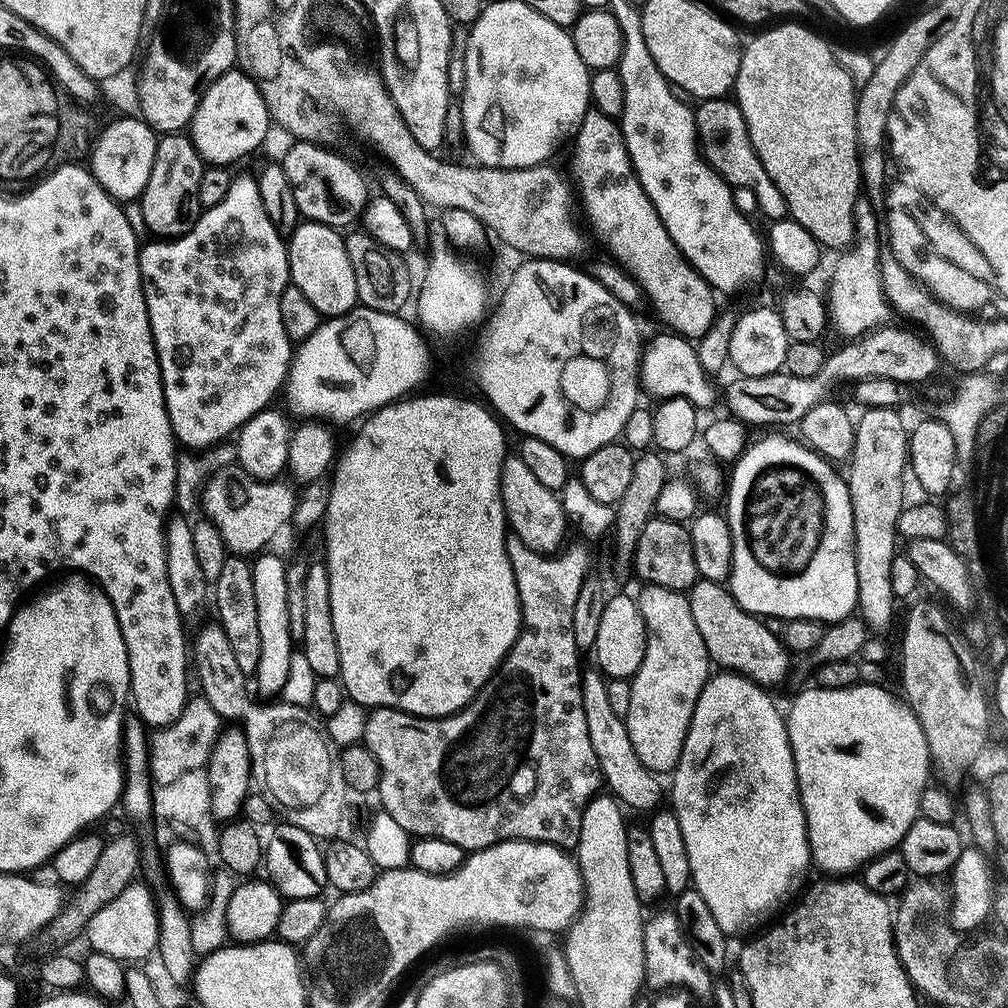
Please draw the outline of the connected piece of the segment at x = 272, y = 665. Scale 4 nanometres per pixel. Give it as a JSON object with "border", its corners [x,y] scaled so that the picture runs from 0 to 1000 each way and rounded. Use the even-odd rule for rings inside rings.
{"border":[[[262,550],[250,560],[252,584],[254,592],[254,605],[256,609],[256,629],[258,630],[258,647],[257,655],[252,659],[254,665],[254,679],[252,675],[252,683],[255,688],[259,687],[259,691],[274,692],[281,688],[284,677],[288,673],[288,661],[290,660],[290,652],[292,650],[292,634],[288,627],[288,610],[287,598],[285,597],[285,577],[284,569],[286,560],[278,557],[274,552],[266,552]]]}

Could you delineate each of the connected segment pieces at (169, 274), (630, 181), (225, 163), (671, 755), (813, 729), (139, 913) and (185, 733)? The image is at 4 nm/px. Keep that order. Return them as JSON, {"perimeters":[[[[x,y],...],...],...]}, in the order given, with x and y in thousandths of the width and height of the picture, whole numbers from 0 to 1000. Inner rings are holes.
{"perimeters":[[[[235,174],[230,180],[227,191],[216,204],[203,209],[190,225],[189,230],[177,238],[155,240],[159,242],[144,241],[139,247],[139,271],[141,272],[141,284],[143,295],[147,305],[147,314],[151,324],[151,334],[155,340],[155,354],[161,367],[161,383],[165,395],[165,407],[169,411],[169,423],[176,438],[184,445],[191,449],[201,449],[206,445],[215,444],[219,440],[229,438],[235,432],[242,421],[252,416],[258,409],[271,404],[270,396],[283,388],[286,379],[286,369],[290,365],[292,352],[292,340],[284,331],[280,321],[280,294],[288,283],[286,272],[286,244],[283,237],[273,226],[272,220],[265,215],[261,204],[260,192],[257,191],[257,181],[253,174]]],[[[584,110],[569,135],[567,171],[573,202],[583,213],[583,222],[603,245],[608,259],[635,282],[642,301],[670,332],[693,339],[708,323],[712,313],[711,291],[686,265],[662,231],[653,208],[631,176],[616,124],[599,111]]],[[[241,69],[225,71],[216,81],[212,81],[202,92],[200,101],[192,113],[188,124],[188,134],[196,153],[200,156],[203,164],[225,168],[228,163],[234,163],[245,155],[250,155],[266,139],[266,130],[271,130],[270,114],[262,100],[262,94],[256,89],[254,81]]],[[[643,581],[638,585],[640,587],[633,591],[633,598],[643,626],[643,644],[636,664],[625,676],[627,688],[623,690],[621,717],[625,736],[629,736],[633,752],[637,752],[637,760],[652,768],[660,768],[659,766],[667,768],[675,758],[690,697],[707,670],[708,660],[706,654],[702,652],[700,637],[696,637],[696,628],[692,626],[692,620],[688,617],[688,605],[685,605],[682,590],[678,587],[661,585],[657,581]]],[[[854,679],[851,683],[840,683],[839,685],[819,685],[809,681],[803,683],[803,687],[796,688],[787,696],[786,703],[780,706],[782,731],[788,748],[790,771],[794,781],[794,795],[798,801],[798,811],[802,816],[802,834],[806,836],[806,851],[811,862],[814,861],[817,867],[825,871],[841,871],[852,866],[854,862],[874,849],[888,846],[894,840],[900,825],[907,819],[909,813],[914,812],[913,793],[923,781],[921,762],[923,766],[926,761],[925,748],[921,743],[919,728],[916,726],[915,720],[906,713],[906,707],[901,698],[893,692],[888,694],[880,687],[880,682]]],[[[139,875],[132,876],[105,903],[93,910],[85,922],[88,941],[97,947],[107,947],[113,952],[143,952],[154,945],[159,938],[159,911],[157,897]]],[[[200,688],[191,689],[177,716],[152,727],[148,735],[148,754],[155,782],[173,778],[186,767],[201,765],[222,724],[222,715]]]]}

